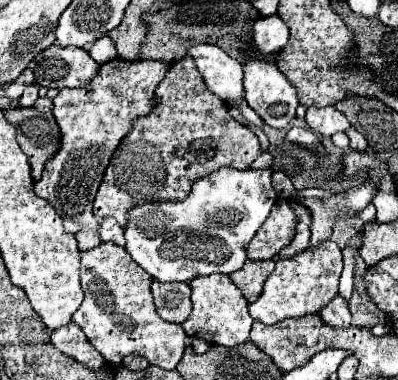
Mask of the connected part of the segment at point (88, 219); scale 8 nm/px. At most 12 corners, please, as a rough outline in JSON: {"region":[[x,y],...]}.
{"region":[[165,61],[103,63],[61,89],[61,145],[35,193],[101,243],[97,187],[133,121],[153,109]]}

